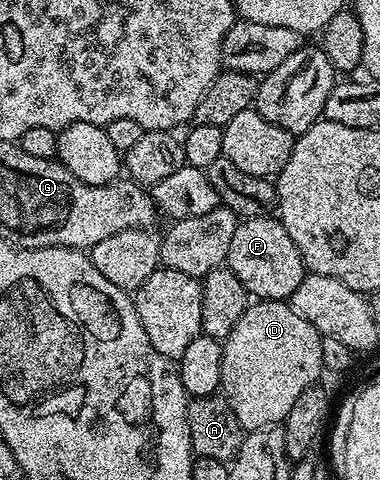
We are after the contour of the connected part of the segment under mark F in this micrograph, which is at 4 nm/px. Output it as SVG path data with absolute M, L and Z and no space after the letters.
M279 217L245 218L237 221L234 240L230 240L227 269L242 280L249 295L256 300L283 302L291 299L294 288L302 284L306 267L298 252L298 244L290 240L290 232L280 222Z

